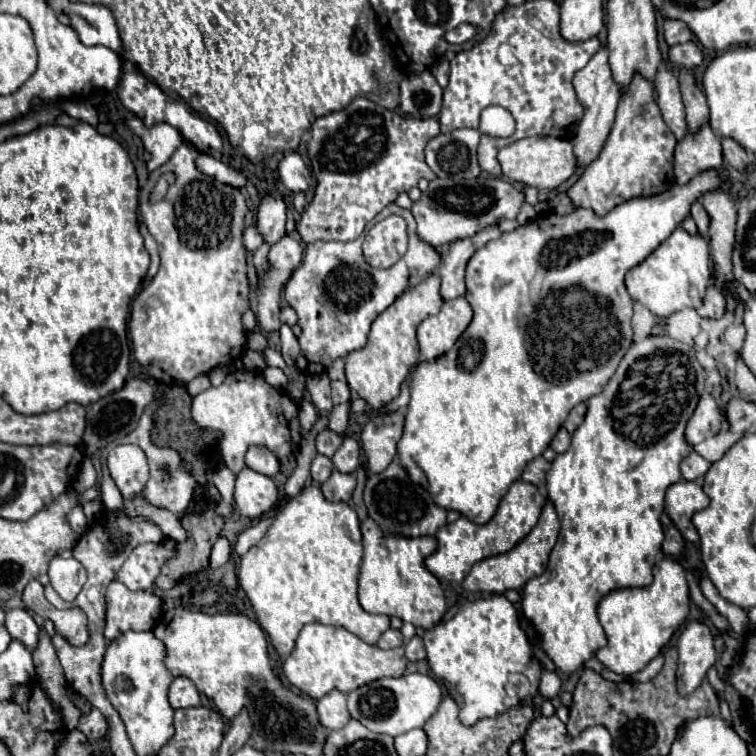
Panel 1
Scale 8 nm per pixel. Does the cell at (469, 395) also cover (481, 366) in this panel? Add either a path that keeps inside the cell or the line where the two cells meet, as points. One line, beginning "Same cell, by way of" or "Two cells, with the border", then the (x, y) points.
Same cell, by way of (477, 381)

